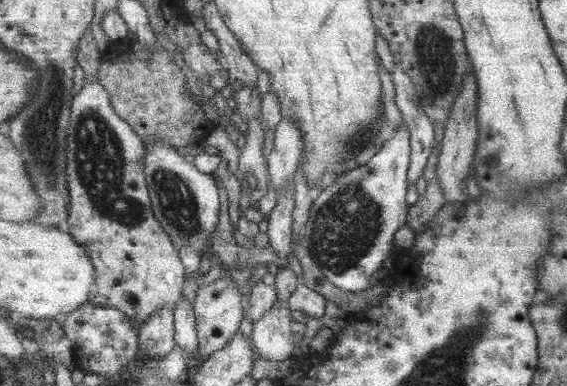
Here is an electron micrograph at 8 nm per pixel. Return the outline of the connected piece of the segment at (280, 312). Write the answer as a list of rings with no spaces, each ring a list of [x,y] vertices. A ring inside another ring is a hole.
[[[289,301],[279,302],[260,321],[253,323],[252,340],[257,355],[264,360],[293,358],[299,328],[290,314]]]

